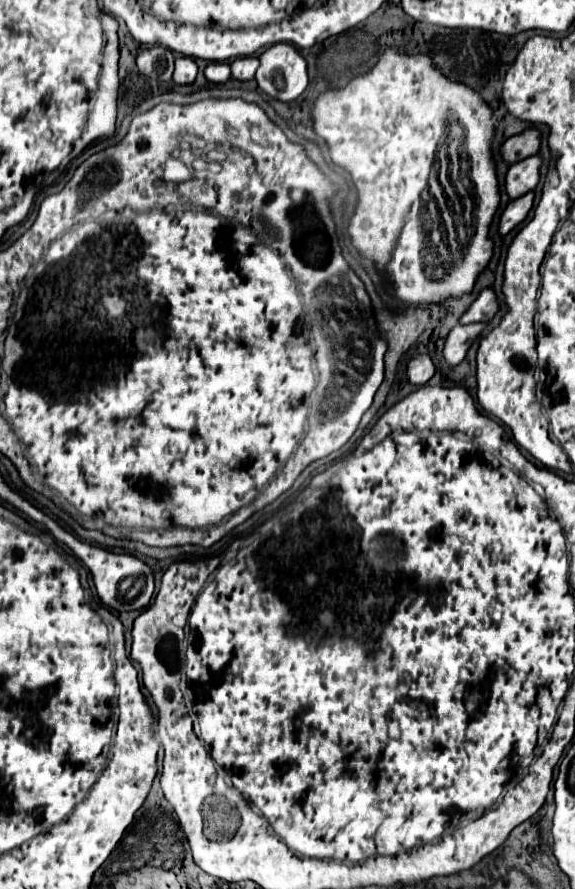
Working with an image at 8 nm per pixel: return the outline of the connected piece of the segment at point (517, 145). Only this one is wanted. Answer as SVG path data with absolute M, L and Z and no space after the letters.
M526 129L526 131L510 137L502 145L502 157L510 165L516 163L516 161L522 161L522 159L538 153L540 141L542 141L542 133L538 129Z

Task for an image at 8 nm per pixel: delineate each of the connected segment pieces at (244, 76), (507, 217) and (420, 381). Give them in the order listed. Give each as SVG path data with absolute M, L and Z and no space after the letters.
M240 57L240 59L234 59L230 63L230 69L232 69L232 77L234 79L250 81L250 79L254 79L254 73L258 69L258 57Z
M528 191L528 193L522 195L520 199L510 201L508 207L504 209L502 217L500 217L500 223L498 223L500 235L510 233L518 223L522 223L522 221L528 217L528 213L530 213L532 203L534 203L534 191Z
M416 355L408 363L408 381L412 385L424 385L434 375L434 363L428 355Z

